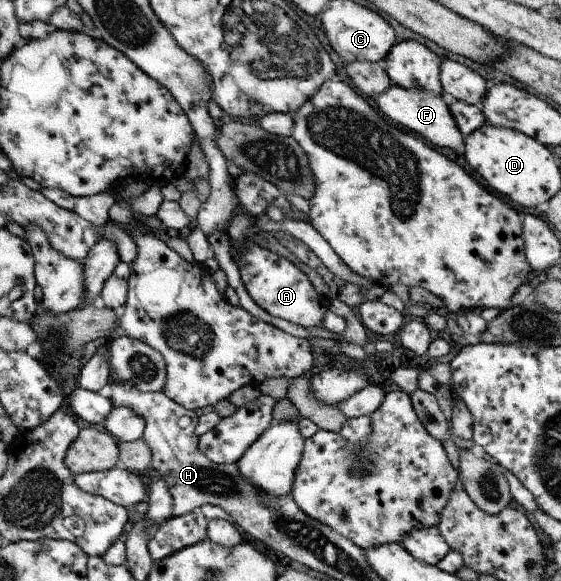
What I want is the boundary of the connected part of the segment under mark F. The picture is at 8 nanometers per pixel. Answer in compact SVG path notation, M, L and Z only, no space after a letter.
M391 85L382 95L375 98L376 108L380 109L390 121L400 125L400 129L406 129L410 133L430 141L436 147L451 147L457 149L465 144L465 137L459 131L454 121L447 99L443 95L434 95L430 91L418 91L417 88L406 89Z

